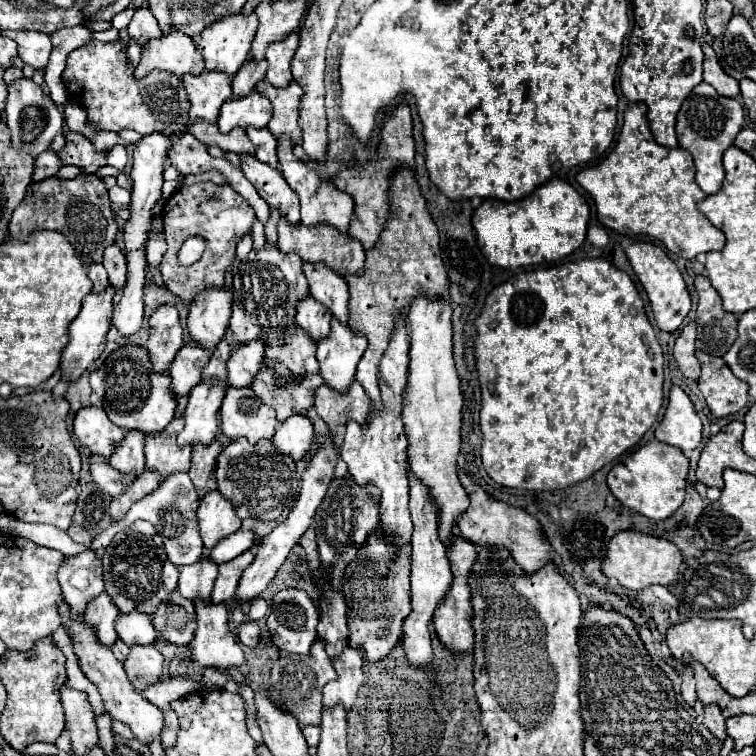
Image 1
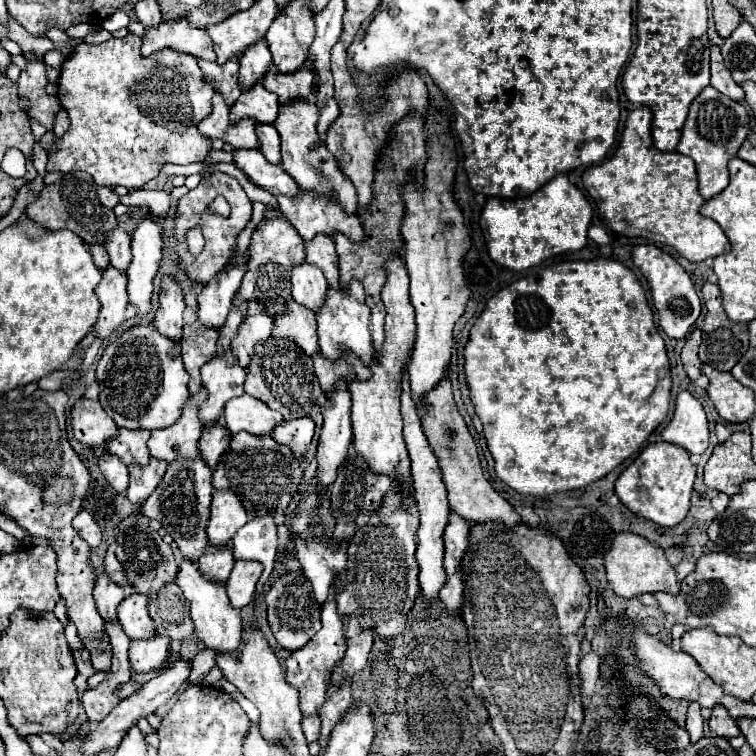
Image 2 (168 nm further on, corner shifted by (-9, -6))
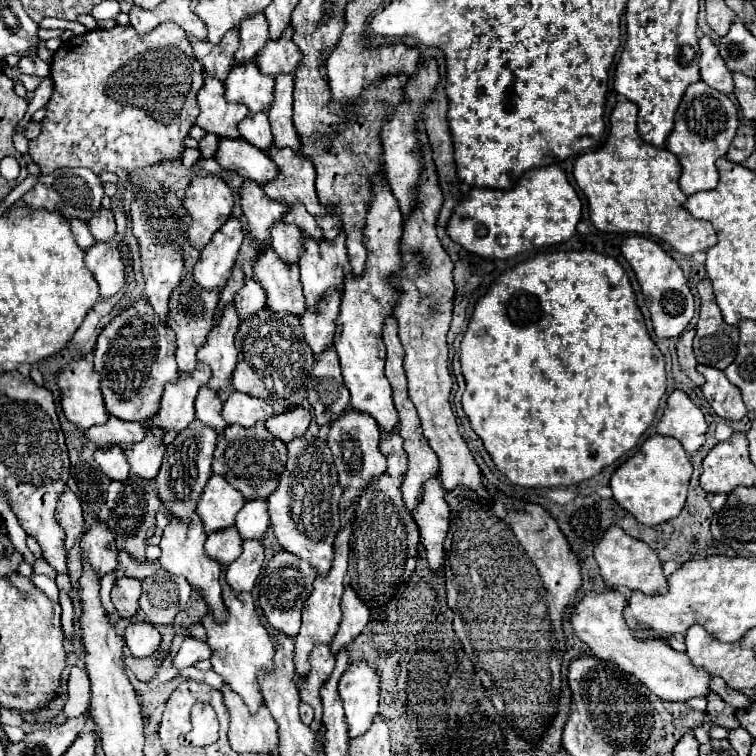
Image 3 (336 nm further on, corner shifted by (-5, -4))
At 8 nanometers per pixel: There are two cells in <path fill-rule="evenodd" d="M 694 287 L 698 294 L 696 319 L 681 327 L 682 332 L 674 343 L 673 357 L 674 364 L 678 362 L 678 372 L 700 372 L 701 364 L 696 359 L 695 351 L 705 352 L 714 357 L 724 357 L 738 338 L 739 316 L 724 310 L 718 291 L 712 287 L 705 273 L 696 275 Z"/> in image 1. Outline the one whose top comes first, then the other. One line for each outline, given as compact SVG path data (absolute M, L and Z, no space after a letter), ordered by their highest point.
M705 273L696 275L694 287L698 294L698 309L696 310L695 317L695 323L697 325L696 351L705 352L714 357L724 357L726 352L730 350L732 344L734 344L734 341L738 338L737 327L739 316L724 310L718 291L712 287Z
M695 321L681 327L680 336L674 343L674 364L678 362L678 372L700 372L700 362L695 355L697 325Z

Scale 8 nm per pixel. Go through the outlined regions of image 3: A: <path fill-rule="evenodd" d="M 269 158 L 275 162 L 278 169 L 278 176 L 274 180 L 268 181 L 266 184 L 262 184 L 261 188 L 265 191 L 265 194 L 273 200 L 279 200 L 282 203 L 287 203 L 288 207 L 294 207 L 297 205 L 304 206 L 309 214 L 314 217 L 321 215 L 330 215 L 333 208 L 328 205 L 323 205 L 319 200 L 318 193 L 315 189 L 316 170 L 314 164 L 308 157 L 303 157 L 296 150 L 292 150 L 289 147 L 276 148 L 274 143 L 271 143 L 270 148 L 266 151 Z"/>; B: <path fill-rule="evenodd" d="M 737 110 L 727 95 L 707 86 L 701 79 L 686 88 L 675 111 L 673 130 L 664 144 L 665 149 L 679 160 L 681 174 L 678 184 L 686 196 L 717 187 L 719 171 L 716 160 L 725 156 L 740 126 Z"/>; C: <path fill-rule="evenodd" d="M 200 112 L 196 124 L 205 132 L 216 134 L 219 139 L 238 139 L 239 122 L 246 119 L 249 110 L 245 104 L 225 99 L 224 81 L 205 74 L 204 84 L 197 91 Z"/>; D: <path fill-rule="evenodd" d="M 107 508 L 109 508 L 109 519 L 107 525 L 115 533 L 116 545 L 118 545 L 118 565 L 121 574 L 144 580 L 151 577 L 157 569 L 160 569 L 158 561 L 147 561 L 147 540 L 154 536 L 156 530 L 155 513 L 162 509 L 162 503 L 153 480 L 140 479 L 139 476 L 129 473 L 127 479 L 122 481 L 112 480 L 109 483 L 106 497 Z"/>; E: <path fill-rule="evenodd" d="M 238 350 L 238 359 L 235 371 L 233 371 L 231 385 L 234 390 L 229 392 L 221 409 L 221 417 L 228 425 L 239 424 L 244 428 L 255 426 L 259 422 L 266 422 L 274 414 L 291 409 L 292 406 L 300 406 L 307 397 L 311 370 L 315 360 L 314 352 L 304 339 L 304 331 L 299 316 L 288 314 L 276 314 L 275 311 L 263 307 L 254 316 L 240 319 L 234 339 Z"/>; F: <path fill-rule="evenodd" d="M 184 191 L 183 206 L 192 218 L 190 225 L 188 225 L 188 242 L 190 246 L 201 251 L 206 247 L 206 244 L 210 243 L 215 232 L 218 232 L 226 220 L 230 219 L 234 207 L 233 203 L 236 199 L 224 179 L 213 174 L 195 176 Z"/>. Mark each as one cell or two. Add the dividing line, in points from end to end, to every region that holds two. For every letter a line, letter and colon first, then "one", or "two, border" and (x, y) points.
A: one
B: one
C: one
D: two, border (121, 550), (125, 550), (134, 559), (146, 561)
E: two, border (234, 390), (237, 389), (264, 399), (275, 413)
F: one

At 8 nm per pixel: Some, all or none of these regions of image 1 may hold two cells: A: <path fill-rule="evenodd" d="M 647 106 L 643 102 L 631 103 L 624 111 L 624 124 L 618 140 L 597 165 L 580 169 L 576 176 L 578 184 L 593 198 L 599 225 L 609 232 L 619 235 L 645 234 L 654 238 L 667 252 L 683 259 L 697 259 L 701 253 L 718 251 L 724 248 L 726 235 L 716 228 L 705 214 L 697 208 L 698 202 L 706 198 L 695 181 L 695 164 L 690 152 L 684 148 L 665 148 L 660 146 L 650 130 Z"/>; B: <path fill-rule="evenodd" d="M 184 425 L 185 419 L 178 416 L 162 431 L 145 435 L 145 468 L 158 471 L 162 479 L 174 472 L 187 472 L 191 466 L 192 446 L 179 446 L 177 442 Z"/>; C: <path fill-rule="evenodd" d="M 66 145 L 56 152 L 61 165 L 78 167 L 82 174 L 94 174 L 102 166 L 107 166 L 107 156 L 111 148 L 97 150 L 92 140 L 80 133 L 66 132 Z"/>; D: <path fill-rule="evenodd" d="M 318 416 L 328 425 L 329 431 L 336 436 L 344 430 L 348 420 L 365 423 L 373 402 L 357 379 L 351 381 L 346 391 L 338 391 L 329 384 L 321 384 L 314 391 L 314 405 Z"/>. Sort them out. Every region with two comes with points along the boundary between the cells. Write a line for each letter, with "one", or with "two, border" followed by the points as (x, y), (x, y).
A: one
B: one
C: one
D: one

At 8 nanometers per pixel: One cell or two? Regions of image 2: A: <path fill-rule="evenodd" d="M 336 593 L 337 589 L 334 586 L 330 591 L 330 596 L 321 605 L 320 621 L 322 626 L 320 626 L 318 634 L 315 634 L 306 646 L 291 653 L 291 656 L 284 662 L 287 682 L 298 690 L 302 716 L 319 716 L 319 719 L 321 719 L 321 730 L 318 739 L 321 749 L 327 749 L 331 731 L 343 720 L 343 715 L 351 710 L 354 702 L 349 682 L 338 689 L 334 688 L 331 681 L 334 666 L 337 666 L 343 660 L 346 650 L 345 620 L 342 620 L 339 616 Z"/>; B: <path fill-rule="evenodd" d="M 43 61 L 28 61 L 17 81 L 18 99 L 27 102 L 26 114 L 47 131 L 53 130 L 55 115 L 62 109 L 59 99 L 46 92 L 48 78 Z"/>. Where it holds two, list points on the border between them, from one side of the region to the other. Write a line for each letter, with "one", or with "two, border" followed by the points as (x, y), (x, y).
A: two, border (332, 683), (326, 691), (324, 702), (317, 712), (318, 715)
B: one

